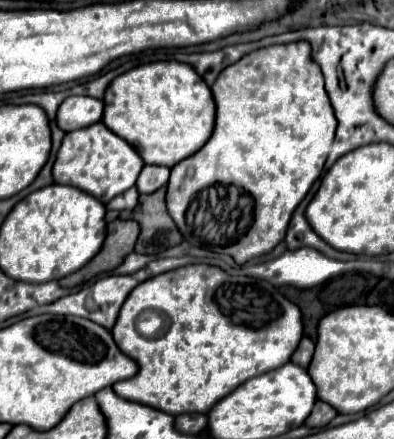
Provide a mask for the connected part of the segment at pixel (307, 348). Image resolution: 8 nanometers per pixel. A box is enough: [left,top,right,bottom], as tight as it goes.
[290,336,314,368]

